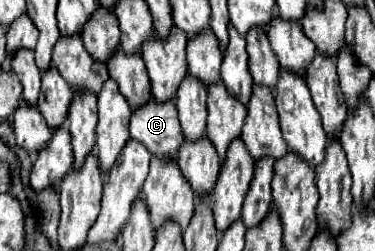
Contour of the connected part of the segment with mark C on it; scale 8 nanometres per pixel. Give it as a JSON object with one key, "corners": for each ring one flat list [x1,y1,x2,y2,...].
{"corners":[[149,100,131,116,131,138,141,142,153,156,175,160,183,146,177,108,173,102,155,104]]}

